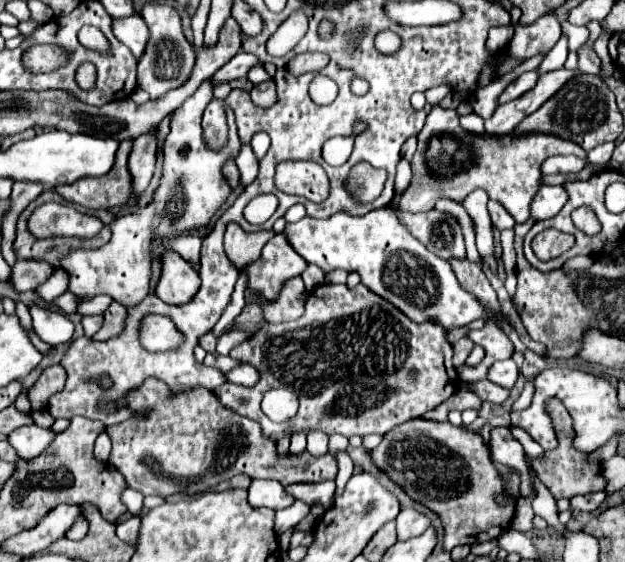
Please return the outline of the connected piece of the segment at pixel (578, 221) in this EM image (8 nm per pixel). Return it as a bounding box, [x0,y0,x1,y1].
[573,208,597,226]

